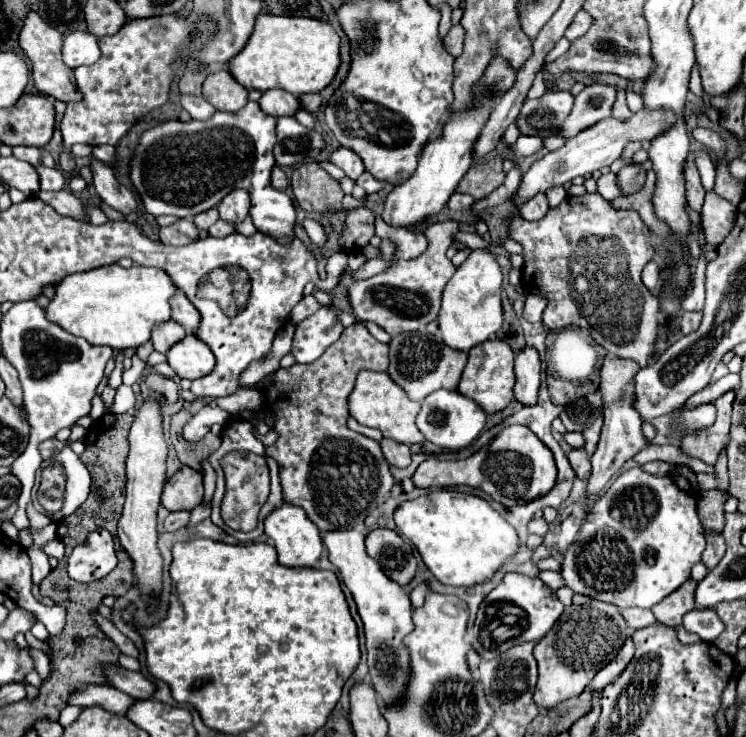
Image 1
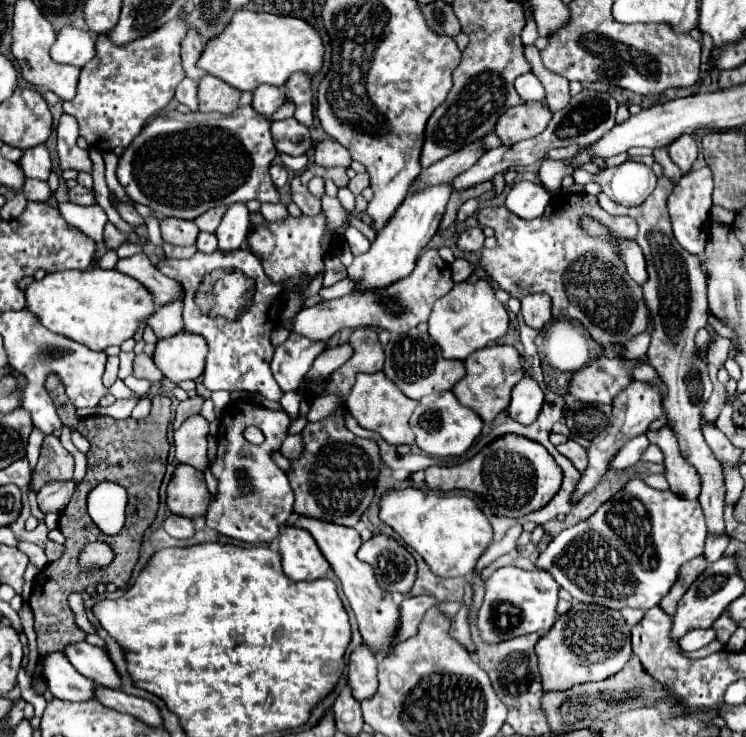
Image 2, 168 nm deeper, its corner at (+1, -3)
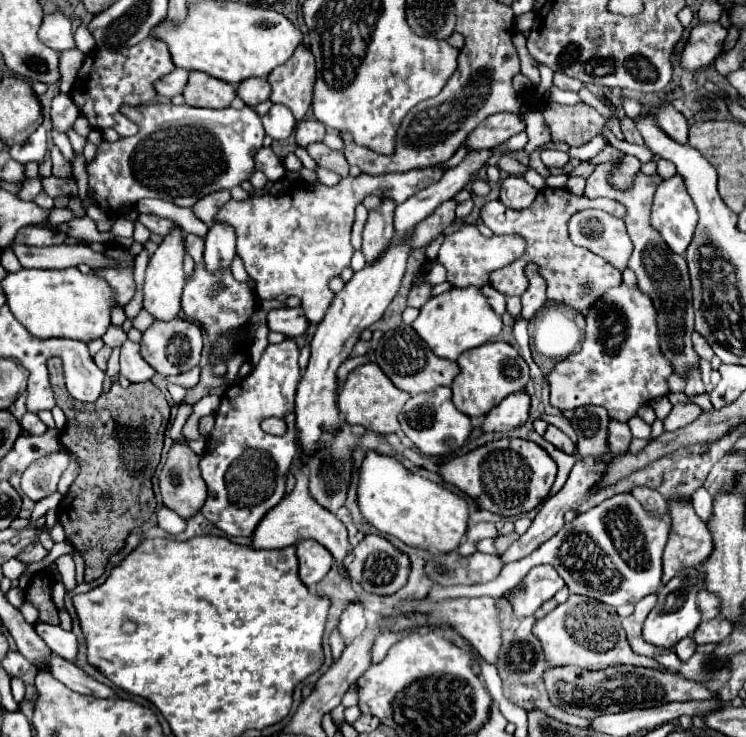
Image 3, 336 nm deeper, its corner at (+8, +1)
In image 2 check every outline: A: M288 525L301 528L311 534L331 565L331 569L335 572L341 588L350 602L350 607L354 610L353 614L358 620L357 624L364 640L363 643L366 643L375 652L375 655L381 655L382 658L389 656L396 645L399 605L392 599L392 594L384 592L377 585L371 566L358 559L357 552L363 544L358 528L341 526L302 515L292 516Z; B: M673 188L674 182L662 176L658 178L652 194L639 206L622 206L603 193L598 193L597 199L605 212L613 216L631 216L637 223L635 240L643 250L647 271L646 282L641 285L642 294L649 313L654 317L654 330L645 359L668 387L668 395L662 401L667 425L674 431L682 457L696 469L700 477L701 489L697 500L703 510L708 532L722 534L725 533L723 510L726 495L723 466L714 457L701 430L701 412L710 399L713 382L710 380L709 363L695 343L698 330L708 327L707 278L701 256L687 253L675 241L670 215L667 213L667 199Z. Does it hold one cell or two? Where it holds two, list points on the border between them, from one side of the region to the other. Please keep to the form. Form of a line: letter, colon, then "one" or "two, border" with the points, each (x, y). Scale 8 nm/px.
A: one
B: one

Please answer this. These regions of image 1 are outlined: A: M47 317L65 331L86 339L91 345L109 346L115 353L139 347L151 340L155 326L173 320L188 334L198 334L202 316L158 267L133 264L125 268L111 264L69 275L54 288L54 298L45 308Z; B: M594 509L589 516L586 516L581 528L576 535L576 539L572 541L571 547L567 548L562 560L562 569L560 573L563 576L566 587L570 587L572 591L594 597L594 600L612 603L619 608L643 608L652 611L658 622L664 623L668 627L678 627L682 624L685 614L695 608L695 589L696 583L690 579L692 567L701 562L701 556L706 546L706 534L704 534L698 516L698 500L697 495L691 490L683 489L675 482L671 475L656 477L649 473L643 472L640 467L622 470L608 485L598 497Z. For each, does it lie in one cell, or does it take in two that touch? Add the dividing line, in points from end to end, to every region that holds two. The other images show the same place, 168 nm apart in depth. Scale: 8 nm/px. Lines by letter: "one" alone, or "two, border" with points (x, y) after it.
A: two, border (177, 289), (169, 300), (171, 319)
B: two, border (689, 579), (661, 602), (658, 602), (649, 609)

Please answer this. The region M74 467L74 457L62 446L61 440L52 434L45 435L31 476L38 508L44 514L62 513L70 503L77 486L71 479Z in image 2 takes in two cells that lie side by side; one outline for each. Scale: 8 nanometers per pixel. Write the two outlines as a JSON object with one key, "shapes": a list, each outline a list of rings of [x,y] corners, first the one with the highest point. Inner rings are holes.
{"shapes":[[[[52,434],[45,435],[38,461],[32,469],[32,490],[38,495],[50,482],[69,481],[74,467],[74,457],[62,446],[61,440]]],[[[72,479],[62,482],[50,482],[49,485],[43,486],[36,495],[38,508],[44,514],[62,513],[66,509],[67,503],[70,503],[76,486]]]]}

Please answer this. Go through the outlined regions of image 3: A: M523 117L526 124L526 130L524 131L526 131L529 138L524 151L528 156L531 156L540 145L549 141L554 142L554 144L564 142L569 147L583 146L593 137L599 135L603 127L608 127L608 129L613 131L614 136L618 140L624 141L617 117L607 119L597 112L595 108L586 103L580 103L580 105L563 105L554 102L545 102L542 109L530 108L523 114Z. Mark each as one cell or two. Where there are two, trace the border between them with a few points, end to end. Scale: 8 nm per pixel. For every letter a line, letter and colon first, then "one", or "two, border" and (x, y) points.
A: two, border (541, 109), (543, 120), (550, 130), (551, 140)

